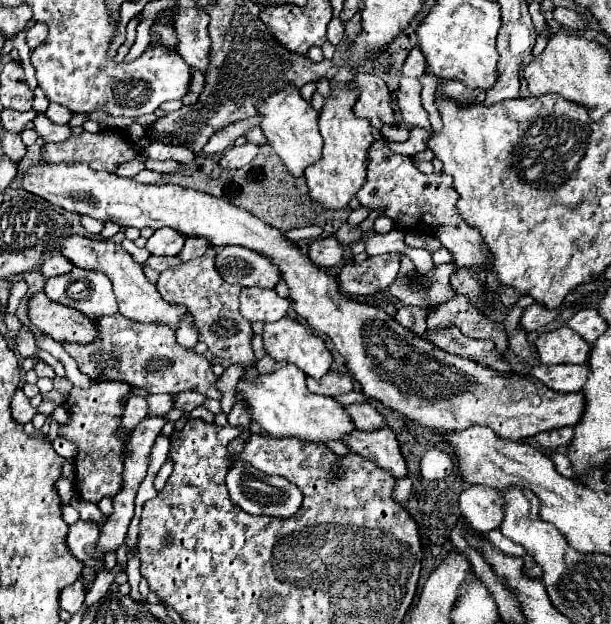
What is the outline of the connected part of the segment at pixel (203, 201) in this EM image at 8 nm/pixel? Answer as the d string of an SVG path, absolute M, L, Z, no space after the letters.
M36 164L22 176L22 188L42 200L74 214L88 214L102 222L136 228L174 228L184 236L204 236L212 246L244 246L266 256L278 266L282 280L290 288L294 310L316 332L332 338L344 356L346 368L360 382L366 396L434 430L464 430L480 424L492 428L500 438L524 440L544 430L576 426L584 414L586 398L582 392L560 394L544 388L534 378L500 374L480 368L460 356L432 348L428 340L408 332L382 308L368 306L344 296L334 274L318 268L308 254L302 254L282 230L264 224L250 212L220 198L176 188L172 184L136 184L112 172L96 172L88 164Z

